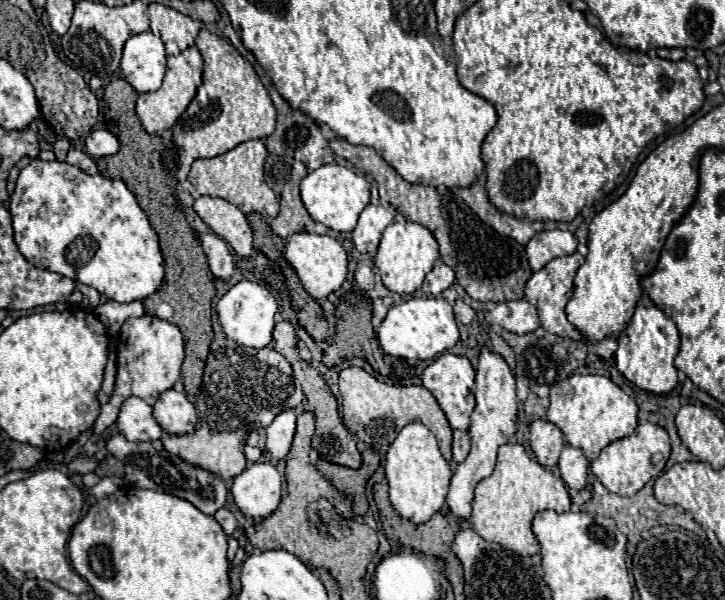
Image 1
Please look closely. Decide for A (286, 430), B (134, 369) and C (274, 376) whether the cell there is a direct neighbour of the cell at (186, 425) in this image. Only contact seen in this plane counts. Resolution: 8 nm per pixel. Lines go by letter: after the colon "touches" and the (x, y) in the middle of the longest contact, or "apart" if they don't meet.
A: apart
B: touches (161, 393)
C: touches (194, 429)

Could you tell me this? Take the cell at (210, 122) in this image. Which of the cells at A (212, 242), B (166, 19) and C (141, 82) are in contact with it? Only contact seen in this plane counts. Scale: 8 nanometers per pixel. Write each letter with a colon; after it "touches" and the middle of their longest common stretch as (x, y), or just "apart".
A: apart
B: touches (197, 34)
C: apart

